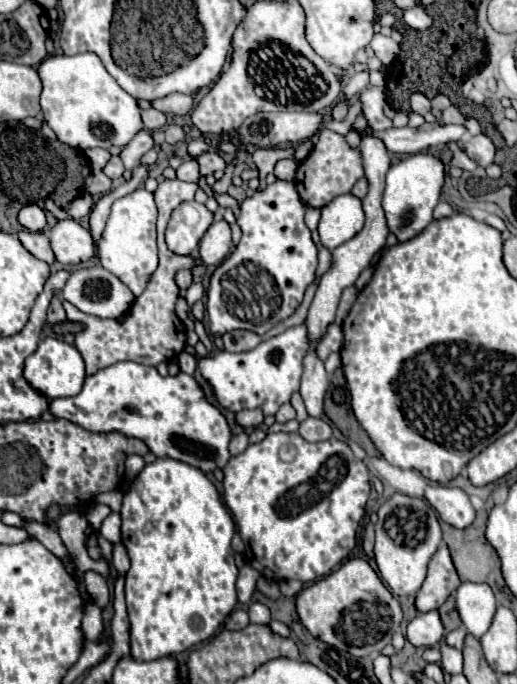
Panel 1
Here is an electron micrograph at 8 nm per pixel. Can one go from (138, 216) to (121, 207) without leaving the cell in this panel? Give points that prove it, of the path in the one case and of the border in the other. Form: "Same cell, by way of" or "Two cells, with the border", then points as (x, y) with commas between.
Same cell, by way of (133, 209)

